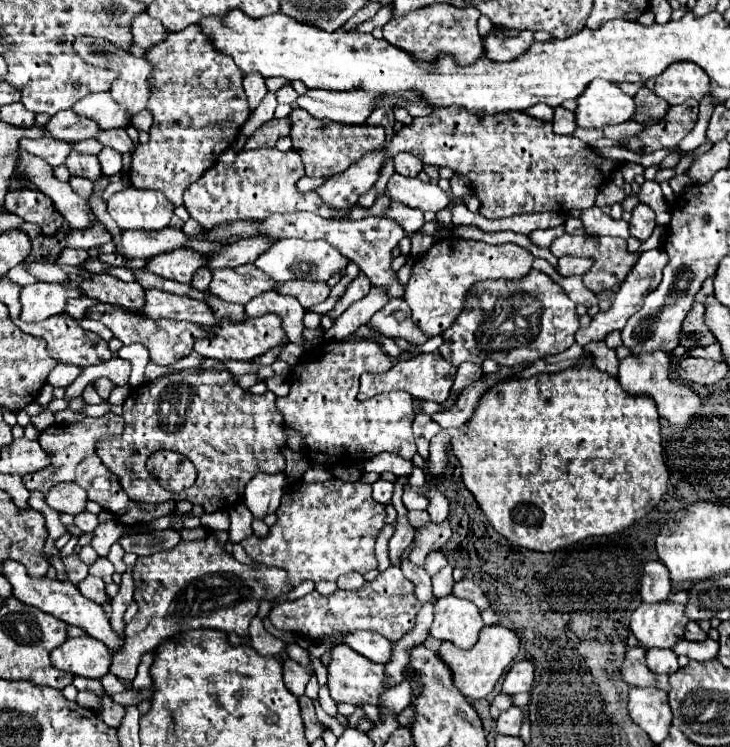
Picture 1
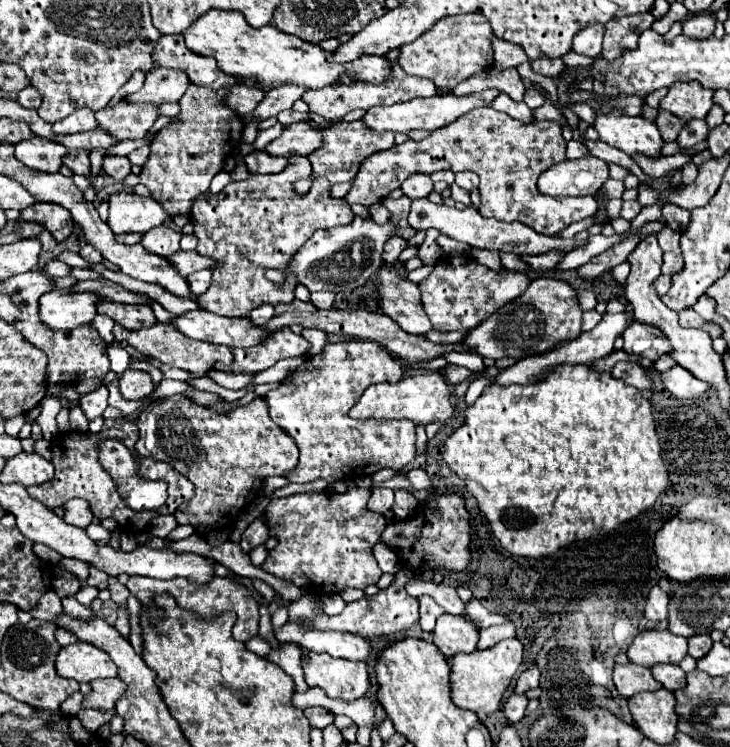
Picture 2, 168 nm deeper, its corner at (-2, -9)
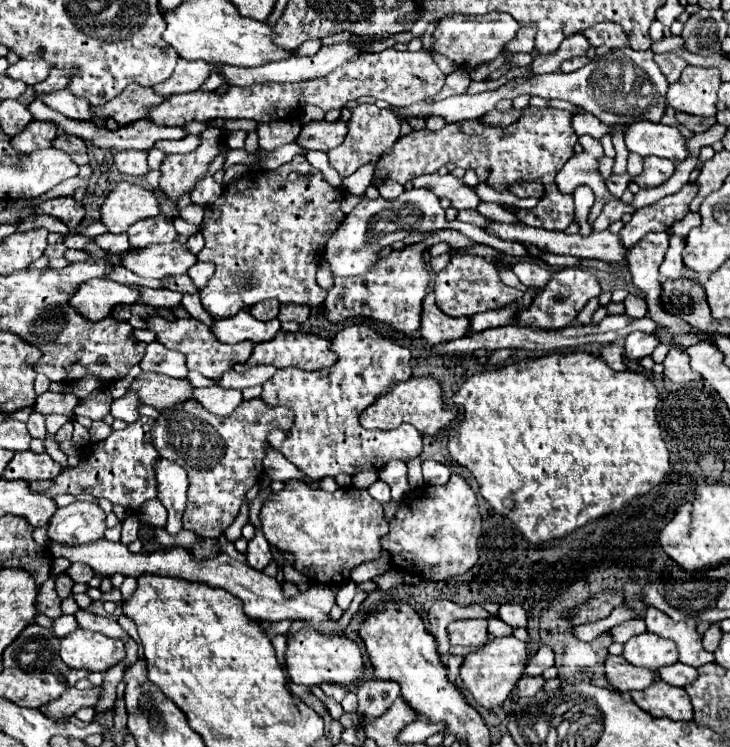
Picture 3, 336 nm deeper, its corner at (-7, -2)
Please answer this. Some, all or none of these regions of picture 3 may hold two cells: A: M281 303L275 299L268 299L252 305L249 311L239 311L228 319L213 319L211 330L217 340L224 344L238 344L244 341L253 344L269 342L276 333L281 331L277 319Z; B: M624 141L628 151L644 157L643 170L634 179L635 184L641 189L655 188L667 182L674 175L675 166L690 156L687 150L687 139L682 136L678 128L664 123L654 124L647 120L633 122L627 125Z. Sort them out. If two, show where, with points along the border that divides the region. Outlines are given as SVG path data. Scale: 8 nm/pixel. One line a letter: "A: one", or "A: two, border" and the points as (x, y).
A: two, border (248, 313), (262, 321), (273, 317), (276, 318)
B: two, border (644, 157), (648, 155), (664, 157), (675, 165)

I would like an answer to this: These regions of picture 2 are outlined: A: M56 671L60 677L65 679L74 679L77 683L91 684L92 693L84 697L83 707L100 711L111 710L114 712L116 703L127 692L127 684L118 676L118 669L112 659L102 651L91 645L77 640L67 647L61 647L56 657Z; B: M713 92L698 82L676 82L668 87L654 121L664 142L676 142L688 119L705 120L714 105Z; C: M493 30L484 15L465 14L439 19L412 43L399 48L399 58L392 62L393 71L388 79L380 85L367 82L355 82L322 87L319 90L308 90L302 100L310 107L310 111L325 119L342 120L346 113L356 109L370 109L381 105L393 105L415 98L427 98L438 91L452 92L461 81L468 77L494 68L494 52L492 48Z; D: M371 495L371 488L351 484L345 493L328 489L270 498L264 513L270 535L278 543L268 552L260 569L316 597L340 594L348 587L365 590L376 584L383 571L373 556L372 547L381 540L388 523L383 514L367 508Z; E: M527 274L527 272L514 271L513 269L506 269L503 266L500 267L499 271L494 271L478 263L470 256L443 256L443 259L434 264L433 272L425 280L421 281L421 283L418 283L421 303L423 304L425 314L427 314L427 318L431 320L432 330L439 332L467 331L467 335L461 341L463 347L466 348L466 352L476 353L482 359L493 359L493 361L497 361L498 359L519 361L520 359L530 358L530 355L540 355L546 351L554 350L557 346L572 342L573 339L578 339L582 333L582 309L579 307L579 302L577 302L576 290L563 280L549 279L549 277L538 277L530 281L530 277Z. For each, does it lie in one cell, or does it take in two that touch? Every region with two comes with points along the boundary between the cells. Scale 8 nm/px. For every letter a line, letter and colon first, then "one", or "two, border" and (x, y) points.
A: two, border (117, 676), (96, 678), (90, 683)
B: two, border (659, 108), (668, 110), (685, 121)
C: two, border (397, 60), (396, 63), (405, 72), (428, 78), (439, 90)
D: one
E: two, border (530, 281), (517, 297), (502, 305), (467, 331)

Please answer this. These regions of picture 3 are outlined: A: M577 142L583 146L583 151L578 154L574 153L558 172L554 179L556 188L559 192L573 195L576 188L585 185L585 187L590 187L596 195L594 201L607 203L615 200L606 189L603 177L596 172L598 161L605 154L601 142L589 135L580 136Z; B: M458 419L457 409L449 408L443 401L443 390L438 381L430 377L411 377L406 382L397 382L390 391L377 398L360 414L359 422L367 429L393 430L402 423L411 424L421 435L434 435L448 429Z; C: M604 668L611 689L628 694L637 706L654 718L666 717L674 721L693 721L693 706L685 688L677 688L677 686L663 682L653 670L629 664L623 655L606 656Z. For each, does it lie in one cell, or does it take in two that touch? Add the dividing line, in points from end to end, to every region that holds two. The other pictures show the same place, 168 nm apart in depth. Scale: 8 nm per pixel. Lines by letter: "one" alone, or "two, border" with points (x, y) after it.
A: one
B: one
C: two, border (656, 676), (651, 684), (644, 689), (632, 690), (627, 693)

